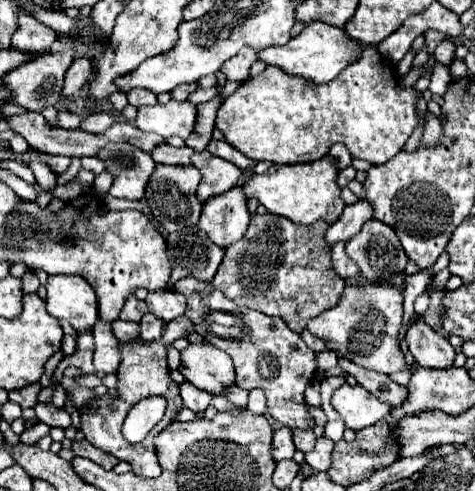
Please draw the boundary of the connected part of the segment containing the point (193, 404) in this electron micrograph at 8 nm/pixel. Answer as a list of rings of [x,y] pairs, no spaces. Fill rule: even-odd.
[[[189,382],[179,384],[179,390],[181,390],[183,406],[187,406],[193,412],[205,410],[209,406],[209,402],[211,402],[211,396],[207,392],[201,392],[199,388],[193,388],[193,384],[189,384]]]

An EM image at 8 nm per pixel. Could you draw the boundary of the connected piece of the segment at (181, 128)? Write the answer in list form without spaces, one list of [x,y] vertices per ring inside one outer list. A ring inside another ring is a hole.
[[[169,100],[167,104],[155,106],[141,106],[137,112],[135,126],[143,132],[153,132],[163,138],[181,136],[183,140],[193,132],[197,120],[197,106],[189,100],[175,102]]]

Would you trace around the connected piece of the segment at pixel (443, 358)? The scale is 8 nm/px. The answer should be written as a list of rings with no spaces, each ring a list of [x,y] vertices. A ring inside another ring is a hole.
[[[421,318],[413,326],[409,326],[405,340],[407,340],[409,352],[413,354],[419,366],[435,368],[435,370],[453,366],[453,360],[455,360],[453,346],[443,334],[429,330],[429,326]]]

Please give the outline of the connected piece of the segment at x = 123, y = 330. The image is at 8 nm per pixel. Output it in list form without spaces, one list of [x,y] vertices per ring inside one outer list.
[[[115,320],[111,324],[111,330],[115,334],[117,340],[135,340],[139,336],[139,324],[137,322],[123,322],[123,320]]]

